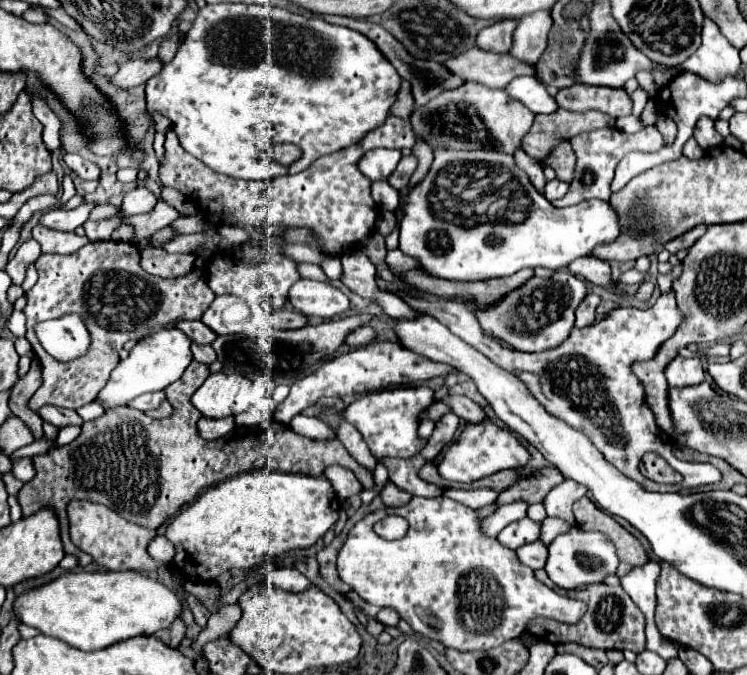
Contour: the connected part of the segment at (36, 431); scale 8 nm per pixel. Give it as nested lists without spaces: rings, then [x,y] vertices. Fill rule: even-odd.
[[[33,359],[29,371],[24,377],[18,379],[9,396],[11,412],[17,414],[29,426],[31,434],[35,436],[35,440],[43,438],[43,430],[41,430],[43,420],[41,420],[39,414],[33,414],[27,408],[27,400],[33,396],[33,392],[39,388],[41,383],[41,368],[38,361]]]

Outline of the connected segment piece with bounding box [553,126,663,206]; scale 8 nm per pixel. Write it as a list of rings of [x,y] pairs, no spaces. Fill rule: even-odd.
[[[647,126],[645,130],[641,130],[637,134],[627,134],[619,128],[601,128],[595,132],[587,132],[587,134],[577,134],[573,138],[577,164],[575,164],[571,188],[561,200],[555,200],[553,204],[555,206],[573,206],[573,204],[579,204],[589,198],[609,200],[611,180],[613,180],[613,172],[615,172],[617,162],[629,152],[635,152],[635,150],[637,152],[657,152],[657,150],[661,150],[661,146],[663,146],[663,136],[657,132],[655,126]]]

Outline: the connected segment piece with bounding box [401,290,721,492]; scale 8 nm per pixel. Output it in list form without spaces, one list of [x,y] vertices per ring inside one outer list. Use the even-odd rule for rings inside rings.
[[[673,290],[661,294],[655,306],[649,310],[615,308],[597,324],[585,328],[573,328],[565,342],[561,342],[557,348],[543,350],[543,352],[519,352],[501,344],[497,338],[483,332],[473,312],[459,302],[449,302],[449,300],[427,302],[427,300],[411,298],[405,292],[401,294],[401,298],[415,310],[435,316],[455,336],[459,336],[475,350],[491,358],[491,362],[495,362],[503,370],[515,374],[515,378],[519,378],[527,386],[527,390],[531,390],[531,394],[543,404],[543,408],[549,414],[563,418],[563,422],[567,422],[571,428],[587,434],[587,438],[595,444],[595,448],[603,452],[607,462],[611,462],[619,472],[627,474],[627,478],[639,482],[645,490],[679,492],[683,488],[695,488],[695,486],[719,482],[721,474],[715,466],[705,462],[685,462],[673,456],[673,446],[663,438],[667,434],[663,434],[663,430],[659,430],[659,426],[655,424],[655,416],[645,402],[643,386],[631,372],[633,362],[653,358],[657,348],[667,338],[671,338],[677,326],[681,324],[683,316],[675,306]],[[645,452],[655,452],[661,458],[665,458],[669,466],[679,470],[683,482],[677,486],[665,486],[645,478],[639,472],[639,462]]]

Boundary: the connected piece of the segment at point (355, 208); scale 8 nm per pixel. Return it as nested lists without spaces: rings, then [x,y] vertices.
[[[389,116],[387,122],[383,126],[379,126],[377,130],[369,132],[361,142],[357,142],[355,146],[337,150],[335,154],[327,154],[323,158],[317,158],[307,170],[293,174],[293,176],[279,176],[279,178],[269,178],[263,182],[247,182],[247,180],[235,180],[223,174],[213,172],[209,166],[205,166],[203,162],[199,162],[195,156],[187,154],[183,150],[183,146],[179,146],[179,138],[175,138],[175,130],[167,132],[165,138],[165,154],[159,166],[159,180],[165,188],[173,188],[177,192],[181,192],[183,196],[189,196],[197,202],[197,206],[207,214],[207,216],[221,216],[223,224],[227,226],[237,226],[243,228],[249,234],[249,240],[243,244],[237,244],[233,250],[229,252],[221,252],[215,254],[207,266],[209,272],[209,288],[215,294],[235,294],[239,298],[243,298],[249,308],[283,308],[285,300],[287,300],[287,292],[289,288],[301,278],[299,270],[297,270],[297,262],[289,256],[283,254],[281,246],[287,242],[285,234],[289,228],[309,228],[315,234],[315,240],[311,242],[313,250],[323,252],[323,254],[343,254],[347,252],[351,246],[359,244],[361,240],[365,240],[369,236],[369,232],[375,230],[375,222],[377,222],[377,206],[375,200],[371,198],[371,180],[367,176],[361,174],[361,170],[357,168],[359,158],[375,148],[391,148],[391,150],[403,150],[403,148],[413,148],[415,146],[415,134],[411,130],[409,120],[397,118],[397,116]]]

